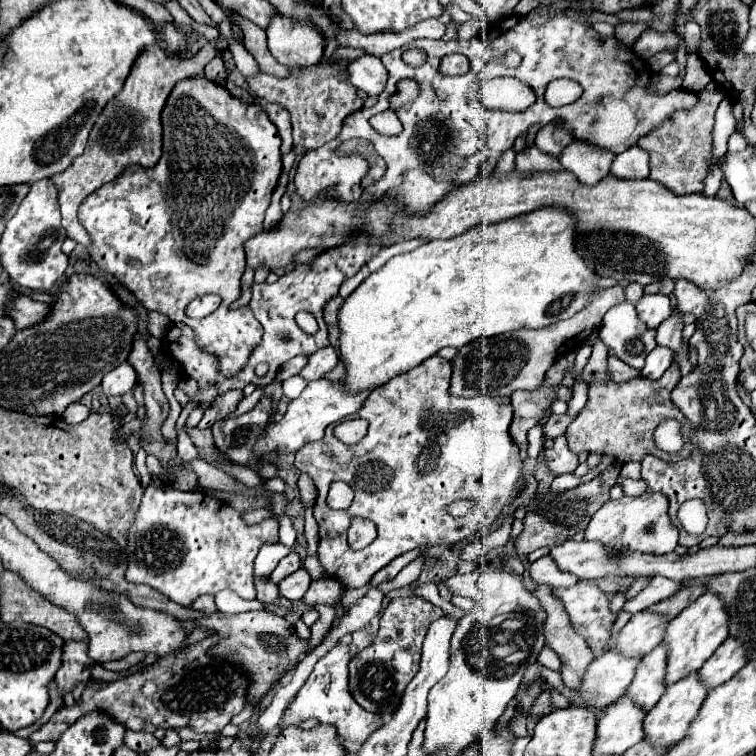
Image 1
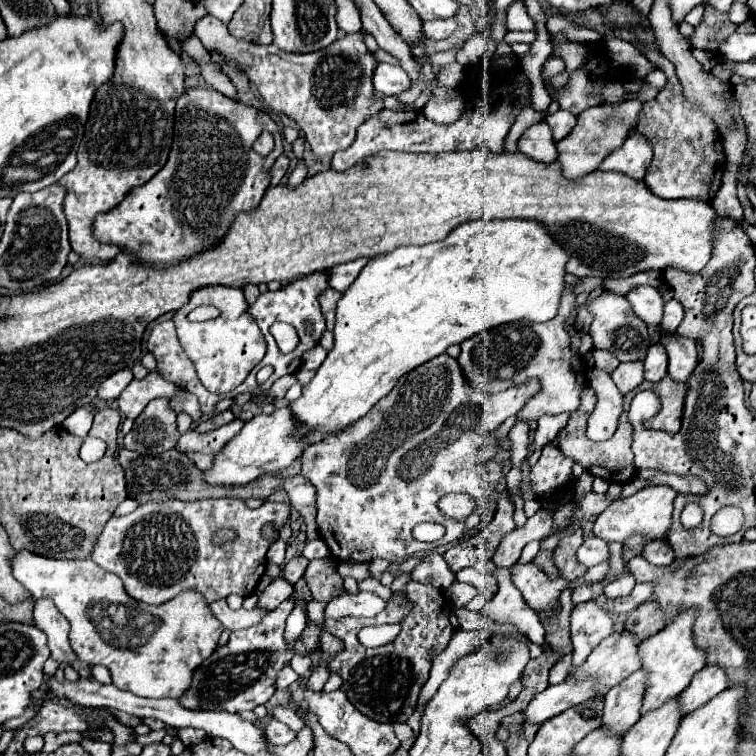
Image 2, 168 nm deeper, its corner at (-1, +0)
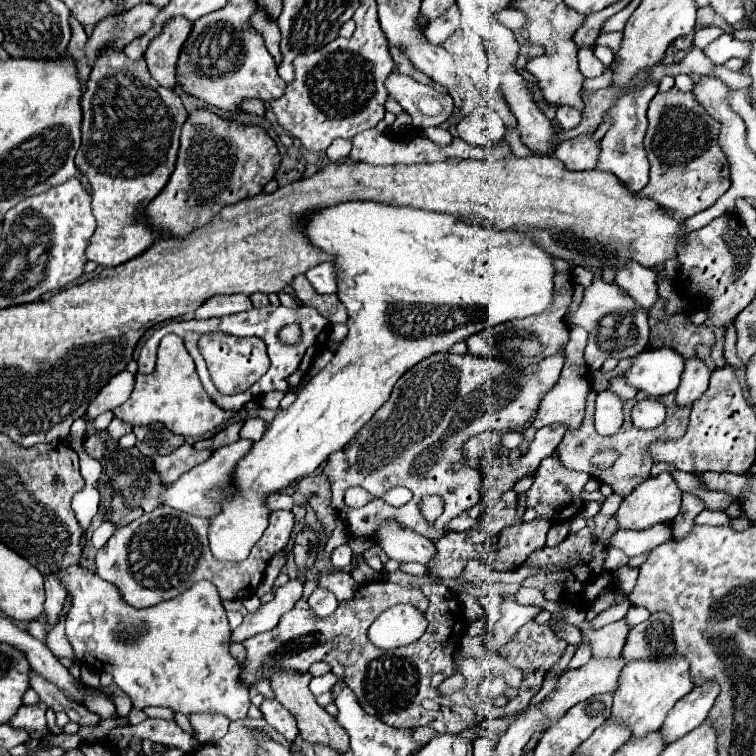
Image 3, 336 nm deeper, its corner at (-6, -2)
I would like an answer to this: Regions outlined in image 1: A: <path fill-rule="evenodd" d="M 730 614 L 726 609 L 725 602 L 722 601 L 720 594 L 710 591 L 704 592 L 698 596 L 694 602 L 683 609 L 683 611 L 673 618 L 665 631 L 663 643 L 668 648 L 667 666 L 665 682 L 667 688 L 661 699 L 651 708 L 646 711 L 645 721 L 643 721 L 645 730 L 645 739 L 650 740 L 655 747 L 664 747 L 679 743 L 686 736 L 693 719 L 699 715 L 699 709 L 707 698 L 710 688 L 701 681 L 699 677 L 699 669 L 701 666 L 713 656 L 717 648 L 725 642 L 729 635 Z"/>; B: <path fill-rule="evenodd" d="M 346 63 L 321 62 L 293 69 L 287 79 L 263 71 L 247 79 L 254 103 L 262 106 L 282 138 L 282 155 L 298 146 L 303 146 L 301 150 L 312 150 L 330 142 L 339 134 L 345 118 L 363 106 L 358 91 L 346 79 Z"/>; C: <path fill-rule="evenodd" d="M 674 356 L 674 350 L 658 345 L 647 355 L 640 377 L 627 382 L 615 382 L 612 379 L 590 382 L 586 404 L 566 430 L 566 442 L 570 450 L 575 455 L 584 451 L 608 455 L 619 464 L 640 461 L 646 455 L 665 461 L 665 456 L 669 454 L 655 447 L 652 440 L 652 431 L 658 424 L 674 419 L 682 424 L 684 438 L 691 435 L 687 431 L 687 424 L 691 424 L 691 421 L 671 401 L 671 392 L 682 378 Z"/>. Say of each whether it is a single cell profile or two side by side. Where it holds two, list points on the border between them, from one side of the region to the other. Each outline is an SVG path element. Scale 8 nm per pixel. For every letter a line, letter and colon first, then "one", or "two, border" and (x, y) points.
A: two, border (697, 671), (693, 670), (668, 685)
B: two, border (254, 97), (276, 102), (286, 109), (295, 147)
C: two, border (673, 360), (655, 380), (649, 377), (640, 377)

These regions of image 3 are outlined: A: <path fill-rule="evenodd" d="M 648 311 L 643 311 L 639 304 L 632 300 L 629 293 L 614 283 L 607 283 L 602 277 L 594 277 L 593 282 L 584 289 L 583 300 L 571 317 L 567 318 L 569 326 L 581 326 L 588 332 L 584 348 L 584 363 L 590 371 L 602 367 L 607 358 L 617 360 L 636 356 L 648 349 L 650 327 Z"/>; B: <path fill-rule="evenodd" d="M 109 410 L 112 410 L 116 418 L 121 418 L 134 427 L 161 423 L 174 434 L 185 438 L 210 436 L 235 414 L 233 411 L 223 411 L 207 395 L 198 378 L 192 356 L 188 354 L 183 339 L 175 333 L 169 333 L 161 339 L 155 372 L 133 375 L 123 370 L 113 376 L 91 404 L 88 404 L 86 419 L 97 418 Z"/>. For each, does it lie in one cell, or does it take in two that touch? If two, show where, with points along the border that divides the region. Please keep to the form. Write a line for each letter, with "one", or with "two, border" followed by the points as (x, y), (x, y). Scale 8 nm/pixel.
A: one
B: two, border (135, 375), (132, 391), (122, 403), (112, 410)

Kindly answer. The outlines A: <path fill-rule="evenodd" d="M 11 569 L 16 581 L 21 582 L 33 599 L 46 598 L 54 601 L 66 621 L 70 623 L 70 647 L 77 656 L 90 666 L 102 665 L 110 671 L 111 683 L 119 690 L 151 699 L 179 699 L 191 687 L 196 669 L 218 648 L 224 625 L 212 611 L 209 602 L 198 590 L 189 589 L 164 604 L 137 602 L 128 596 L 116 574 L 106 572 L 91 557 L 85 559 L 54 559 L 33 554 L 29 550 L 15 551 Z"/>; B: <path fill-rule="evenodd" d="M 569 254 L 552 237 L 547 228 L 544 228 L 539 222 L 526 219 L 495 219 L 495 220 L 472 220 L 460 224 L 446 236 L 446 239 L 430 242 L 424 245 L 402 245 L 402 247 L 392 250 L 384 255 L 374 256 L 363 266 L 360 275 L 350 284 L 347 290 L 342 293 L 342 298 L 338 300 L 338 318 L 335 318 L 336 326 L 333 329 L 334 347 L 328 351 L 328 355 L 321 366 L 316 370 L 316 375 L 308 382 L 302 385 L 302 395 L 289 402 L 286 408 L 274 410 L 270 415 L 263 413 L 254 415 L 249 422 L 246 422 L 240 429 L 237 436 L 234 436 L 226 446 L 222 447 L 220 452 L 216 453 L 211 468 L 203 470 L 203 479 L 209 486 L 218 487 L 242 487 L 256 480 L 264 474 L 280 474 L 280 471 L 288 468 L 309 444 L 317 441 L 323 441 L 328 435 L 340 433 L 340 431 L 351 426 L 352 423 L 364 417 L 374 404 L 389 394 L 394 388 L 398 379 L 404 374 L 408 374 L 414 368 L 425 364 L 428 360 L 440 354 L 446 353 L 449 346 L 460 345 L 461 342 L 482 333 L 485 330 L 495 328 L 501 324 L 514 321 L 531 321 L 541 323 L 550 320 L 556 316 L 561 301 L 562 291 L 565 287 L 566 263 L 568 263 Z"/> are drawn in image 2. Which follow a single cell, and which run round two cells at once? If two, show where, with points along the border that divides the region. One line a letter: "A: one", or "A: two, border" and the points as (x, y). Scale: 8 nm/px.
A: one
B: two, border (289, 405), (288, 408), (291, 416), (298, 424), (296, 432), (309, 443)

